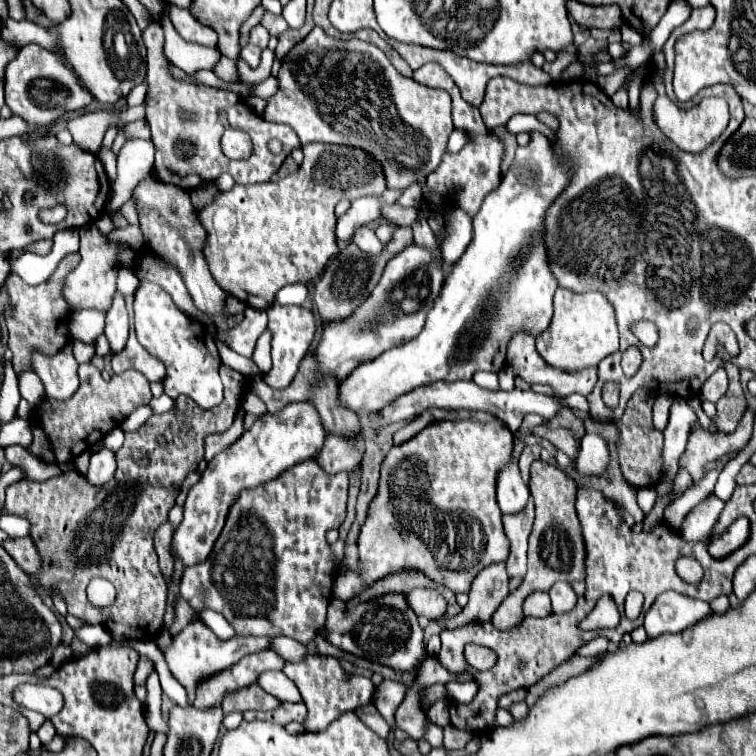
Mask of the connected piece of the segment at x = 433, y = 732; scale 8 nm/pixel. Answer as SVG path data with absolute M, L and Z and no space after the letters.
M429 726L429 728L427 728L427 734L425 734L425 740L429 740L429 744L431 744L433 748L443 746L443 728L439 728L439 726Z

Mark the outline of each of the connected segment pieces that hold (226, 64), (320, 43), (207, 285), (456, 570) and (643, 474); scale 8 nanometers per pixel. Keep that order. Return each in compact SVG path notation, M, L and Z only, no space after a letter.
M221 56L219 62L215 64L213 72L225 80L225 82L239 82L239 76L237 76L237 68L235 68L235 60L227 58L227 56Z
M315 26L305 40L301 40L281 62L279 70L279 92L269 98L269 104L265 108L265 120L287 124L295 130L301 144L309 142L323 142L323 144L337 144L337 146L349 146L349 148L363 148L367 154L371 154L383 168L387 188L405 190L407 186L419 182L423 190L423 198L433 204L441 204L441 198L437 194L431 194L425 178L431 174L447 148L447 138L453 132L451 122L451 98L443 90L427 88L415 82L413 78L401 76L387 56L377 48L373 48L373 76L367 74L369 70L369 44L351 40L341 42L335 38L329 38L319 26Z
M143 178L133 190L133 200L137 204L139 228L145 236L145 244L149 244L161 256L165 256L167 262L171 262L183 274L185 286L187 286L195 306L199 306L199 310L203 310L205 314L209 314L215 320L217 330L227 330L229 324L221 316L225 292L217 286L217 282L213 280L213 276L209 272L209 266L207 266L207 260L203 254L207 232L197 218L197 212L191 204L189 192L185 192L177 186L171 186L171 184L161 184L161 182Z
M443 420L425 428L409 442L393 446L381 462L377 494L369 504L367 520L361 526L357 540L363 578L335 578L333 596L349 600L375 580L401 572L403 568L421 570L437 584L451 588L455 594L467 594L471 590L471 582L483 568L507 560L509 554L509 542L501 524L501 510L495 502L495 474L499 472L499 466L511 458L511 452L513 434L499 420Z
M639 388L621 418L615 418L613 424L619 430L619 440L617 440L617 454L619 454L619 464L623 470L623 476L629 484L643 488L643 486L655 486L661 480L663 474L663 434L653 428L651 422L651 406L653 406L653 392L647 388Z

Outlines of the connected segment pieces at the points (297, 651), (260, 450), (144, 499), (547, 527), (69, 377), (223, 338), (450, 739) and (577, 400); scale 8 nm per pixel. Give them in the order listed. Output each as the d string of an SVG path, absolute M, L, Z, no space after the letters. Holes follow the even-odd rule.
M284 636L273 637L271 649L276 651L285 660L291 662L300 661L308 653L303 644Z
M293 402L279 412L267 412L265 416L259 416L255 424L247 432L243 432L235 444L219 452L209 462L201 480L189 490L183 506L183 522L173 536L173 546L177 548L183 566L193 566L207 560L215 540L221 534L227 510L231 508L231 502L235 502L235 498L239 496L239 490L261 486L263 482L277 478L293 464L317 458L325 438L327 430L323 428L317 408L309 402Z
M223 366L223 386L225 386L225 398L221 406L215 406L215 410L199 410L199 406L195 406L191 398L177 398L171 412L151 416L139 430L127 432L125 444L121 446L121 450L115 452L117 454L115 478L107 486L91 486L89 482L85 482L85 478L79 478L77 472L59 474L45 482L21 480L7 486L5 510L9 514L25 516L31 522L31 538L43 558L43 566L37 576L39 584L45 588L47 594L51 594L51 588L57 588L67 602L69 614L73 614L75 618L81 618L87 624L101 624L115 638L155 640L159 636L163 628L161 618L165 614L165 602L167 602L167 582L157 564L157 554L153 550L153 534L163 522L167 522L167 514L175 506L175 498L181 490L183 480L201 462L205 436L215 432L225 432L233 424L237 408L241 404L237 400L243 400L243 394L249 388L249 380L243 374L235 372L233 368ZM159 434L167 438L165 448L159 448L155 444L155 438ZM95 550L109 550L109 552L95 558ZM95 576L105 578L115 586L117 596L113 606L95 608L87 600L85 590L91 578Z
M537 460L531 466L531 494L535 498L535 522L529 536L529 554L527 554L527 574L517 590L513 590L493 614L493 624L499 630L509 630L523 620L523 600L537 590L549 590L557 580L573 582L583 580L583 536L579 530L579 520L575 514L575 480L559 470L555 464Z
M71 344L61 348L55 356L47 358L39 352L33 354L33 366L37 370L37 376L45 384L47 398L53 400L69 400L77 388L79 388L79 378L77 378L77 362L71 352Z
M247 308L245 310L245 318L231 330L227 330L225 334L217 332L217 340L225 346L229 346L233 352L251 358L257 338L263 334L263 330L267 328L267 314L263 310L255 310L255 308Z
M447 726L445 728L445 748L447 750L461 750L467 746L467 742L471 742L473 732L469 730L461 730L455 726Z
M572 394L567 396L565 400L561 398L561 404L564 407L573 406L573 408L579 408L581 412L585 412L585 414L591 414L591 412L589 412L589 402L587 402L587 398L580 394Z

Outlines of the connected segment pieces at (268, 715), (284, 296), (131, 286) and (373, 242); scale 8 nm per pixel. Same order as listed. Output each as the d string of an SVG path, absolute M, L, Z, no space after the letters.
M283 702L279 708L271 710L271 712L243 712L243 720L251 722L251 720L273 720L281 726L289 724L289 722L303 722L305 720L305 714L307 714L307 708L303 706L303 702Z
M299 284L299 286L285 286L285 288L281 288L281 290L277 292L275 302L301 306L301 304L305 304L307 296L309 296L309 290L307 290L307 286L303 286L303 284Z
M121 268L117 274L117 292L119 294L123 292L123 296L126 297L127 294L133 294L137 290L137 286L139 286L139 282L137 282L135 274L127 268Z
M357 226L351 240L363 250L363 252L369 252L369 254L379 254L381 250L381 242L379 238L375 236L375 232L369 228L369 226Z

